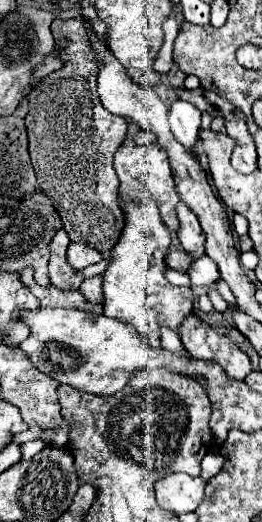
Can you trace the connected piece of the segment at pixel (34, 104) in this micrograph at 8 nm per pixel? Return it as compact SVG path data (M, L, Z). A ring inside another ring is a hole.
M83 16L59 22L59 26L51 30L61 30L61 34L69 38L69 46L65 46L65 66L57 70L57 74L49 74L49 78L45 78L45 84L33 88L31 94L27 96L29 112L25 116L25 128L29 136L31 164L37 176L39 190L43 190L43 194L51 200L53 208L59 212L63 228L69 234L71 242L93 246L103 258L107 258L125 228L125 212L117 200L119 180L113 168L113 154L125 140L127 122L125 118L117 118L115 114L107 112L101 106L97 94L99 62L95 58L95 50L87 36Z

